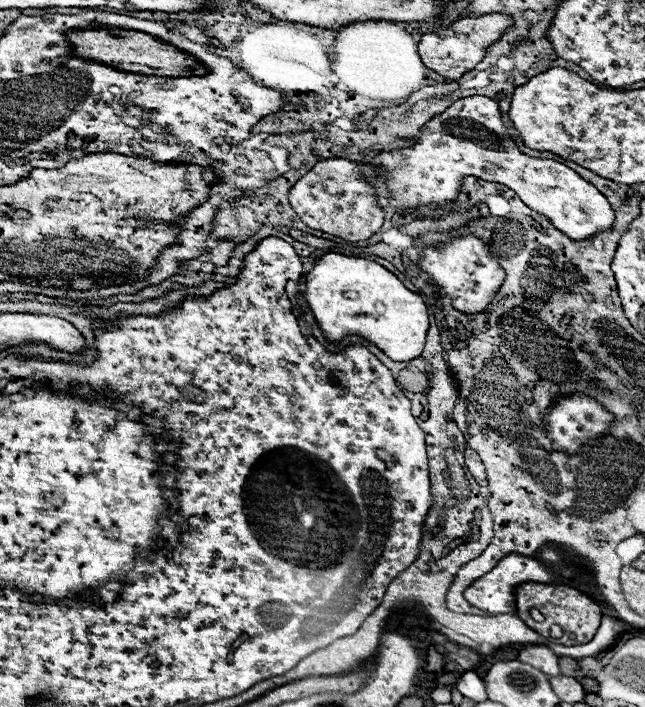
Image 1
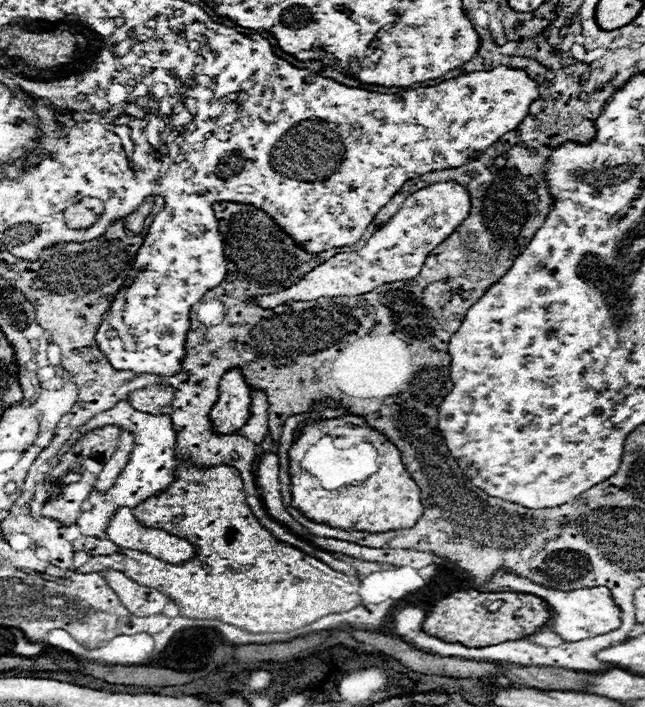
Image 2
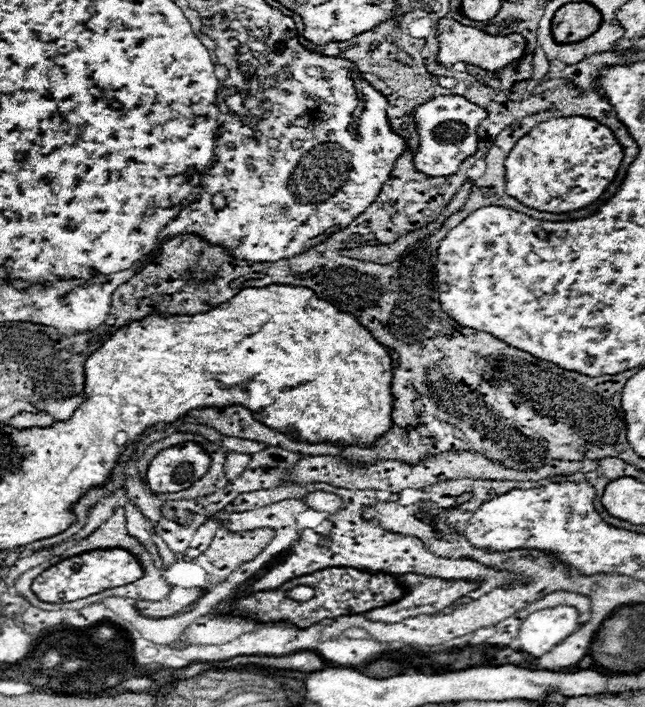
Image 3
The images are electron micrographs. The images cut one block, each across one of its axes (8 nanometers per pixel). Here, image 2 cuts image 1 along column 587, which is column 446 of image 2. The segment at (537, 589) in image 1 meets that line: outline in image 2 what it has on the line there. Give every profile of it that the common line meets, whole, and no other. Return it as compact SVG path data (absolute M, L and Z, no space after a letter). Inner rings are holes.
M460 590L436 600L430 606L430 612L424 620L426 634L436 634L444 642L462 642L470 648L492 646L506 640L526 638L528 634L538 632L550 618L550 610L546 602L532 594L516 594L516 592L478 592L478 590ZM498 602L498 610L490 612L488 608Z

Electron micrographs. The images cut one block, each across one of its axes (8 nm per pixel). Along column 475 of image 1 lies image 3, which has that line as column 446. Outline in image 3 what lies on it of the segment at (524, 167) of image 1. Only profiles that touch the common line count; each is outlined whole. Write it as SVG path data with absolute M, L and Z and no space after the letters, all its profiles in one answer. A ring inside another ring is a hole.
M438 96L414 110L414 122L418 132L418 150L414 152L414 166L426 176L450 176L456 174L466 156L478 148L478 124L486 118L486 110L472 104L464 96ZM448 126L448 132L444 132Z

